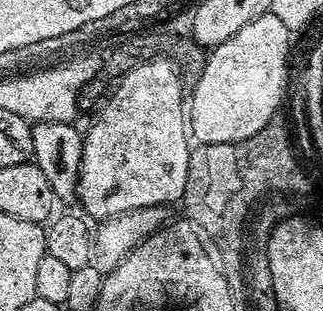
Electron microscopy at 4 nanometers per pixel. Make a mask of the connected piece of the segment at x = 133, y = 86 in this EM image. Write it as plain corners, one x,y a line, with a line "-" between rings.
169,59
136,63
118,83
94,124
84,131
83,157
78,173
77,202
91,220
103,221
146,206
167,206
181,200
188,185
188,157
192,139
184,110
184,88
178,68

